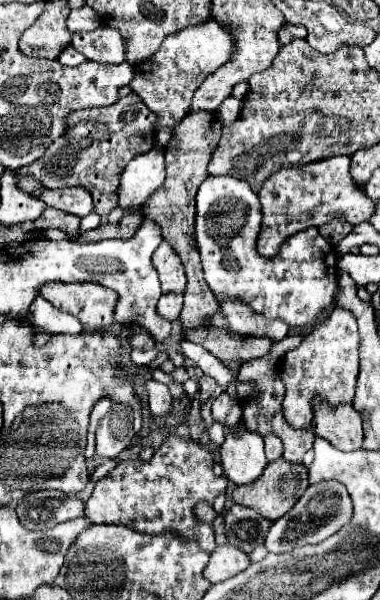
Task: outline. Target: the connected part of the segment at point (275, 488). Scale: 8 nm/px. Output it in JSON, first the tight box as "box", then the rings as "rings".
{"box":[231,460,309,522],"rings":[[[275,460],[275,462],[267,464],[267,468],[265,468],[263,476],[259,476],[259,480],[245,484],[245,486],[237,486],[231,492],[231,498],[233,498],[233,502],[253,508],[263,518],[273,522],[277,518],[281,518],[283,514],[287,514],[295,506],[295,502],[303,496],[307,486],[309,486],[307,484],[307,468],[303,464],[297,466],[297,464],[287,464],[285,460]]]}

